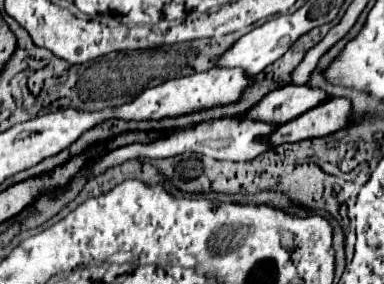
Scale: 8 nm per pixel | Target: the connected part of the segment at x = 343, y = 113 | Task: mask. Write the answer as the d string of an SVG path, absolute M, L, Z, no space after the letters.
M328 99L326 103L320 103L318 107L298 115L296 119L278 125L266 141L268 145L276 147L282 143L324 137L328 133L334 133L336 129L344 129L344 125L348 125L350 111L352 107L348 99Z

